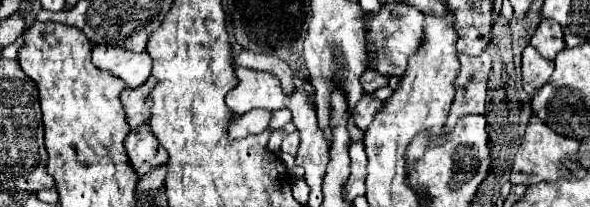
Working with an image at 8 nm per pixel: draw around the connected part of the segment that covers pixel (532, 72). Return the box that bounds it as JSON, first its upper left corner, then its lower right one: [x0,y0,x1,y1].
[522,45,554,97]

